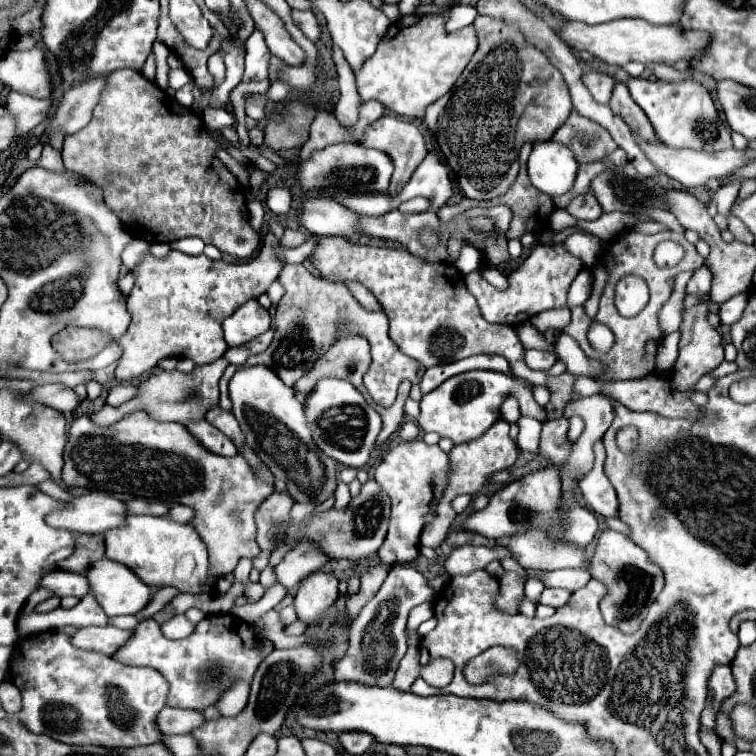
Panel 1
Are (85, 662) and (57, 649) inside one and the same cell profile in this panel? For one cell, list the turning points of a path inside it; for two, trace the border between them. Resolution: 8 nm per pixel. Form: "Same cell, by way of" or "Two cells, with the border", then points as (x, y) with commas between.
Same cell, by way of (85, 657)

